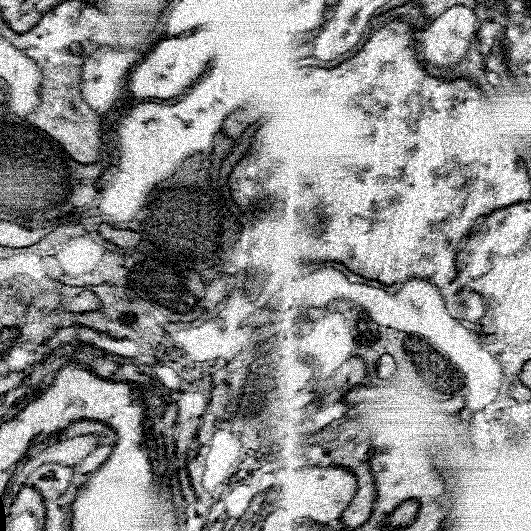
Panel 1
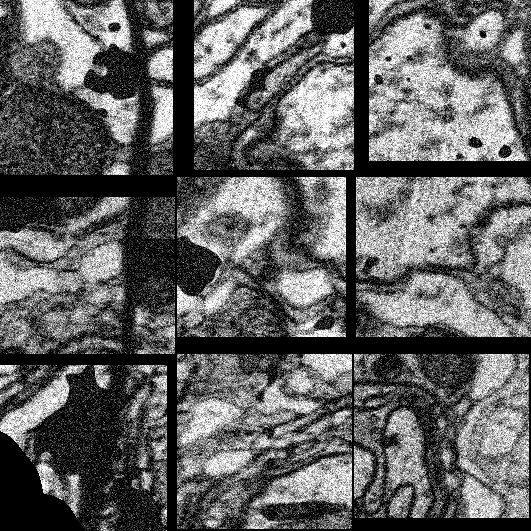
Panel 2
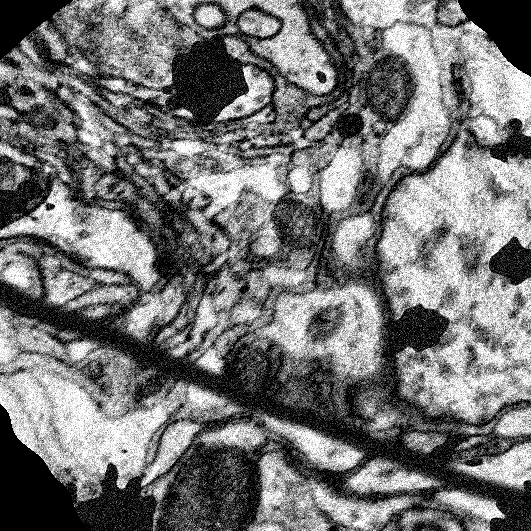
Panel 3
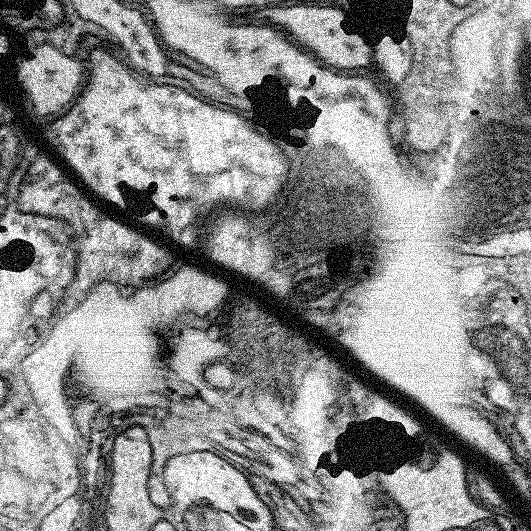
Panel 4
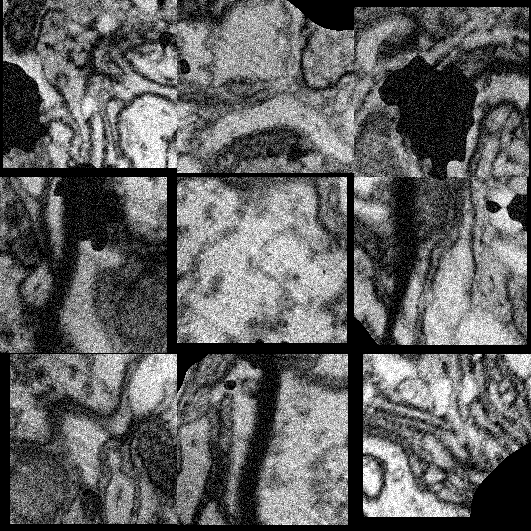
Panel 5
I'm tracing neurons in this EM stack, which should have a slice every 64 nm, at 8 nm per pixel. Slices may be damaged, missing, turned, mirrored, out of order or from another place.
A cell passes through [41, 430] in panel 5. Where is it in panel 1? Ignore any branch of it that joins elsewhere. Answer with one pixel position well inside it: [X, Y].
[388, 168]

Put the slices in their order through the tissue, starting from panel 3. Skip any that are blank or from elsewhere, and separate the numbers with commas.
3, 2, 1, 4, 5

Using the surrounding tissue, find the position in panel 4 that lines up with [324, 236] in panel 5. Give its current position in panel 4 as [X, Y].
[81, 228]

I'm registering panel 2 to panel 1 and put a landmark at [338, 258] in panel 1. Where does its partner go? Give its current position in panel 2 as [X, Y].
[331, 260]

